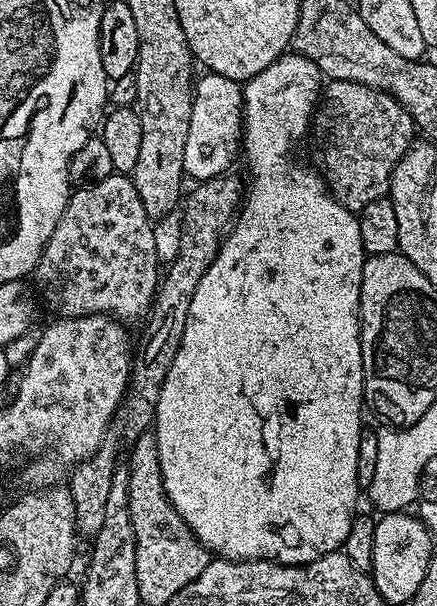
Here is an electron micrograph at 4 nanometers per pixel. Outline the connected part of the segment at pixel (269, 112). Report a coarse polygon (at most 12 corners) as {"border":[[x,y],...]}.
{"border":[[323,73],[242,88],[248,190],[152,428],[219,559],[339,550],[355,212],[294,160]]}

